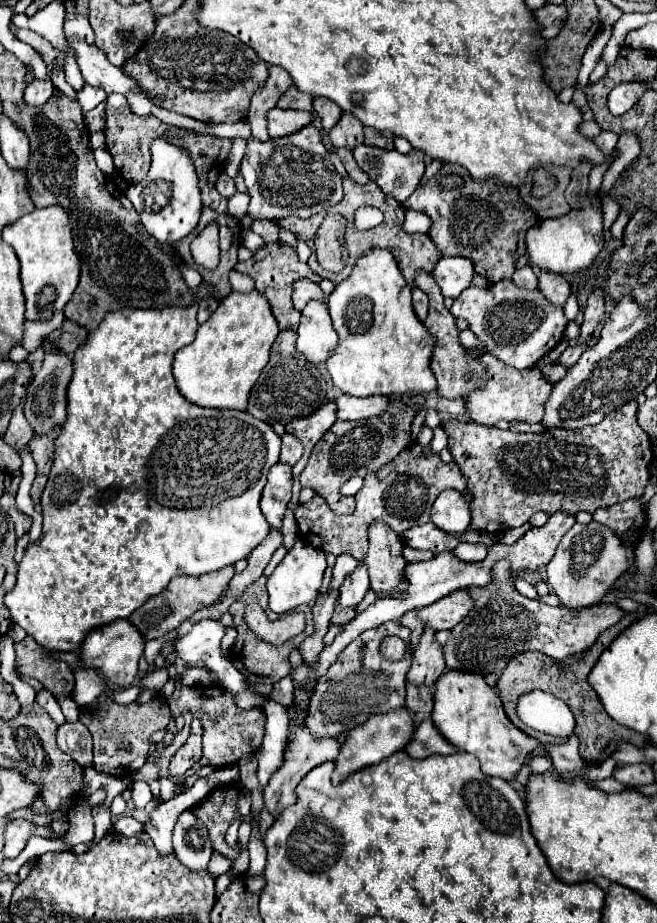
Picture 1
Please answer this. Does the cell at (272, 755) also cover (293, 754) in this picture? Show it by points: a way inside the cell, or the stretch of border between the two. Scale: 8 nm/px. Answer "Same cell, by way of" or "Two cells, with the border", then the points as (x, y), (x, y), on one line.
Two cells, with the border (263, 790), (265, 786), (268, 786), (272, 775), (284, 762), (284, 749), (290, 727)

